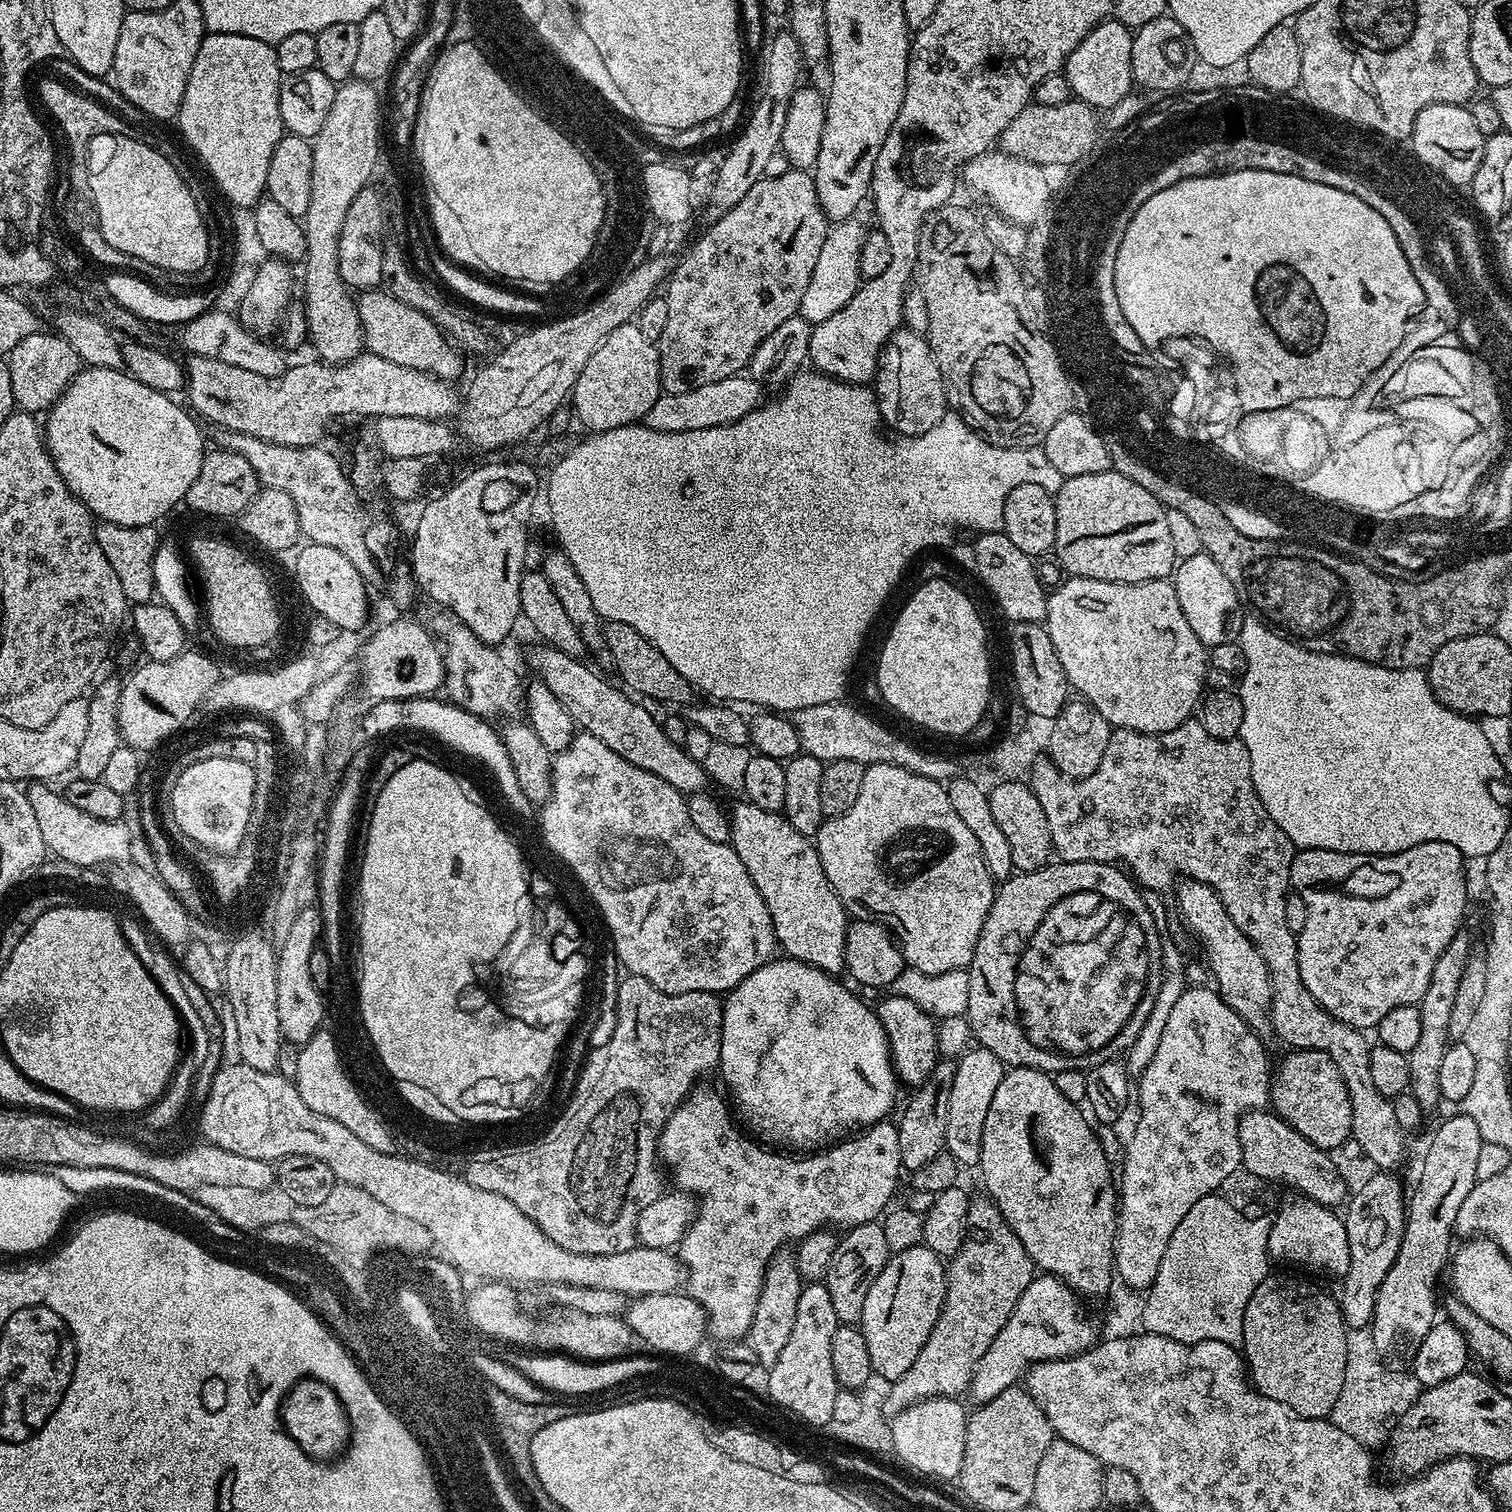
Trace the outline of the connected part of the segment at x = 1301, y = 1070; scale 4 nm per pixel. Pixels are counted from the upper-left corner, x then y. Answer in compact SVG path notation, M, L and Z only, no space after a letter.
M1298 1048L1287 1054L1270 1076L1270 1104L1276 1115L1319 1148L1333 1150L1349 1143L1350 1094L1346 1082L1342 1082L1342 1073L1334 1066L1334 1058L1313 1048Z

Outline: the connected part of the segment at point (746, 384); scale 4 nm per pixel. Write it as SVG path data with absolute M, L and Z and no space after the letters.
M741 374L722 378L722 382L710 382L710 386L698 386L698 390L686 390L686 394L664 392L658 398L658 402L650 406L642 422L647 428L663 432L706 430L710 426L726 426L760 407L762 403L760 388L762 388L761 381L753 380L747 374Z

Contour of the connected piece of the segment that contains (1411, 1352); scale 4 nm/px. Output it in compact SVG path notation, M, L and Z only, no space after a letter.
M1451 1116L1438 1124L1424 1152L1424 1165L1416 1180L1416 1189L1413 1192L1411 1189L1406 1204L1404 1237L1398 1258L1394 1258L1394 1266L1390 1266L1390 1274L1386 1274L1378 1290L1370 1325L1382 1363L1396 1374L1403 1373L1411 1365L1426 1334L1430 1334L1438 1322L1436 1283L1449 1267L1458 1209L1476 1184L1478 1150L1482 1150L1485 1143L1477 1123L1468 1116Z

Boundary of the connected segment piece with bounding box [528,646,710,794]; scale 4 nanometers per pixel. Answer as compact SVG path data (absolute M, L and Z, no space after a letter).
M539 646L528 656L528 664L532 667L532 676L544 683L566 706L570 718L577 729L594 734L598 742L610 746L614 754L626 758L634 766L642 766L642 770L650 770L650 774L658 774L662 782L670 782L680 792L695 794L709 787L708 775L704 773L704 765L687 751L687 747L670 742L664 733L664 725L655 720L643 703L637 702L627 691L621 690L615 683L603 680L595 667L587 668L583 659L562 654L562 650Z

